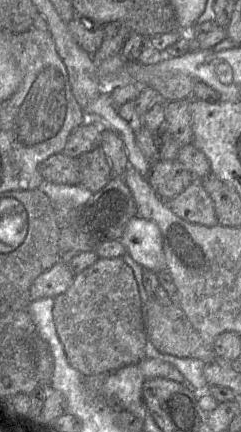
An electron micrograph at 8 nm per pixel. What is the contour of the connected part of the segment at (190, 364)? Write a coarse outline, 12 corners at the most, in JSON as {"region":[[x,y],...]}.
{"region":[[148,340],[145,358],[176,367],[193,391],[208,384],[202,360],[161,353]]}

